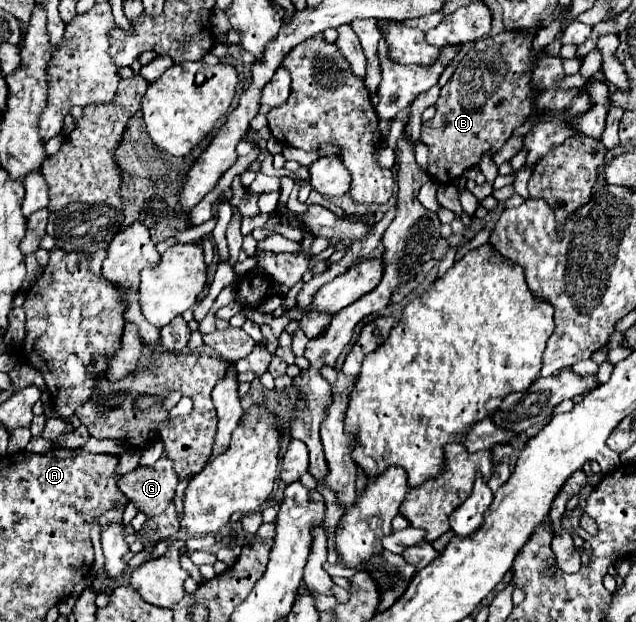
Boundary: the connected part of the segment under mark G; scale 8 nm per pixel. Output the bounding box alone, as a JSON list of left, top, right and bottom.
[118,455,180,517]

